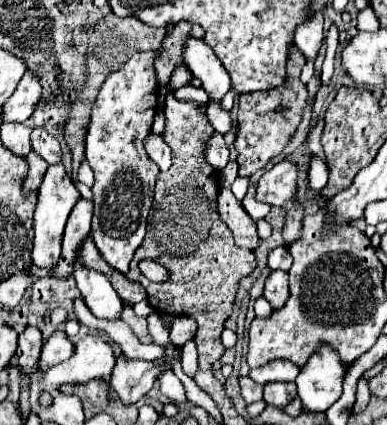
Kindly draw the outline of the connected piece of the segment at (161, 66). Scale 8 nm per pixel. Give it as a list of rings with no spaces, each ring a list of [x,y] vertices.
[[[182,22],[182,24],[176,24],[164,38],[164,44],[162,44],[162,60],[158,60],[158,84],[160,86],[166,86],[170,82],[170,76],[172,76],[172,70],[176,66],[182,66],[184,60],[182,60],[182,52],[184,52],[184,42],[186,38],[190,36],[190,24]]]

